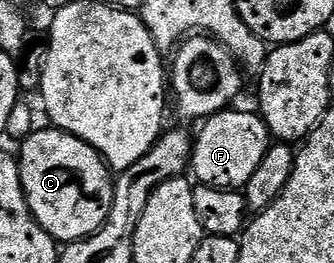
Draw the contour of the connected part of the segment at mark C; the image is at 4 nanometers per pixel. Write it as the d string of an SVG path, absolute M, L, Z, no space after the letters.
M36 129L21 142L23 151L17 154L17 161L23 191L32 216L45 233L59 244L77 242L97 233L106 224L114 200L113 174L103 157L89 143L82 142L77 136L67 134L64 130L46 129Z

